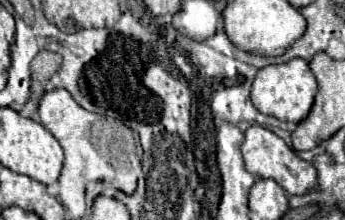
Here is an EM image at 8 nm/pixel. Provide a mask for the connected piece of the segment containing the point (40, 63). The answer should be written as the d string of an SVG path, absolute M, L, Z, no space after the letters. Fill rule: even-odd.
M41 50L33 58L33 62L31 62L31 96L29 96L27 104L23 106L23 110L19 112L21 116L31 118L37 112L39 100L45 94L45 84L59 68L61 68L61 56L57 52Z

